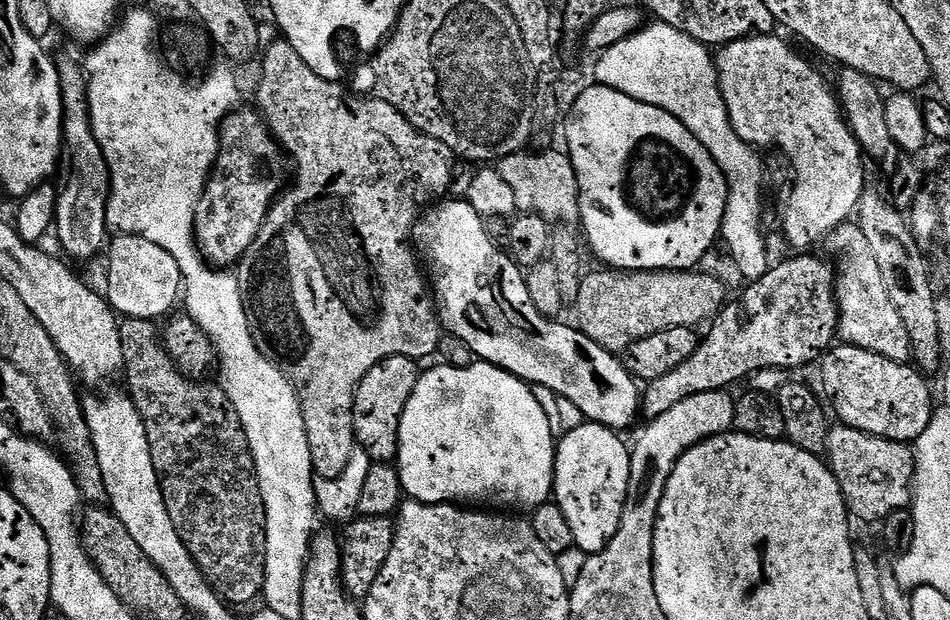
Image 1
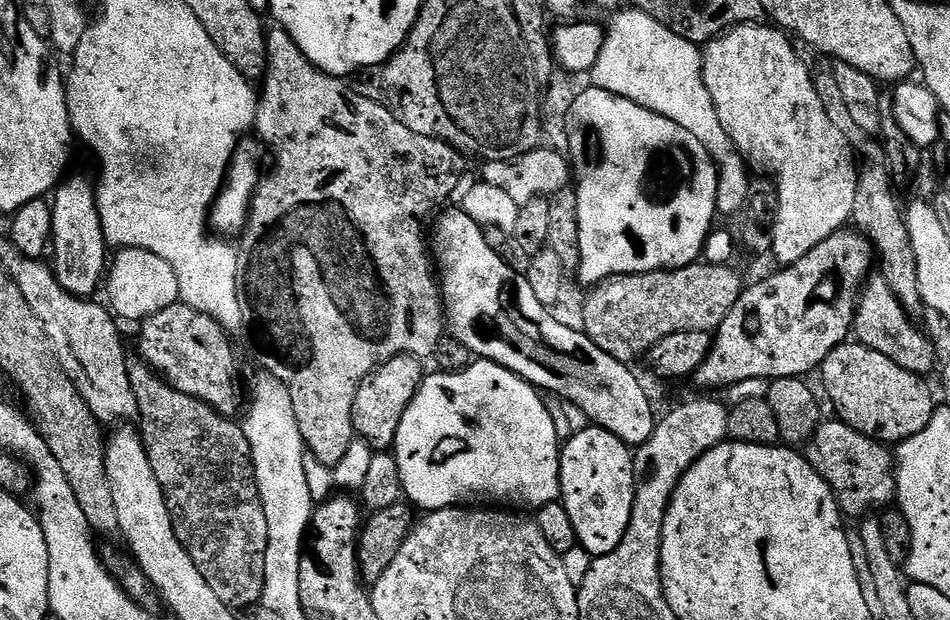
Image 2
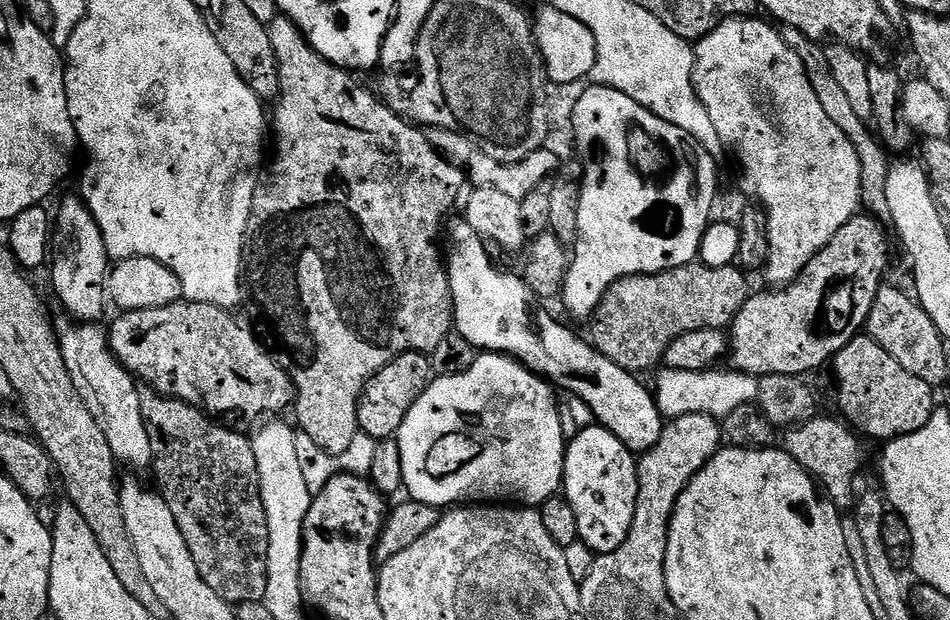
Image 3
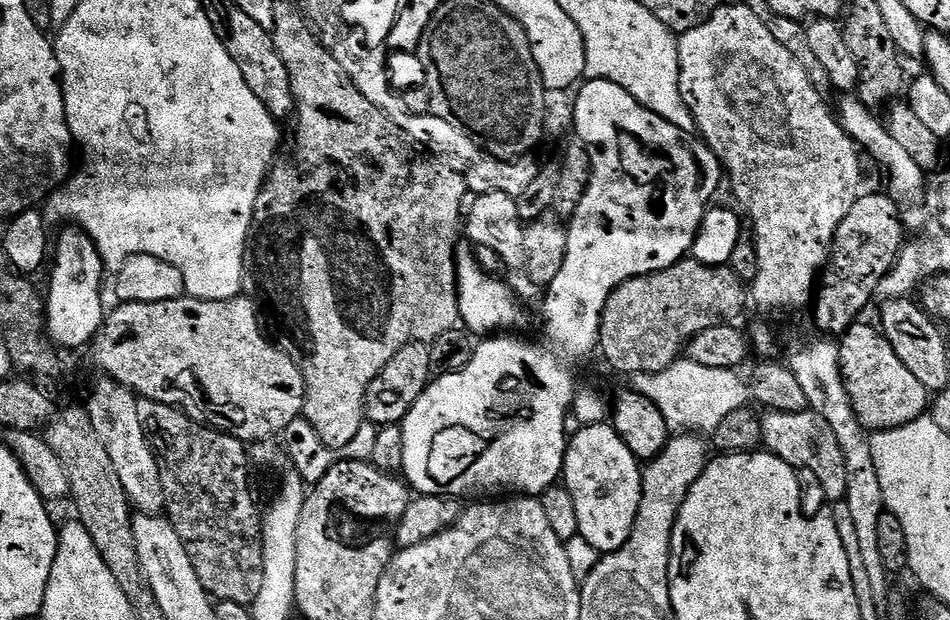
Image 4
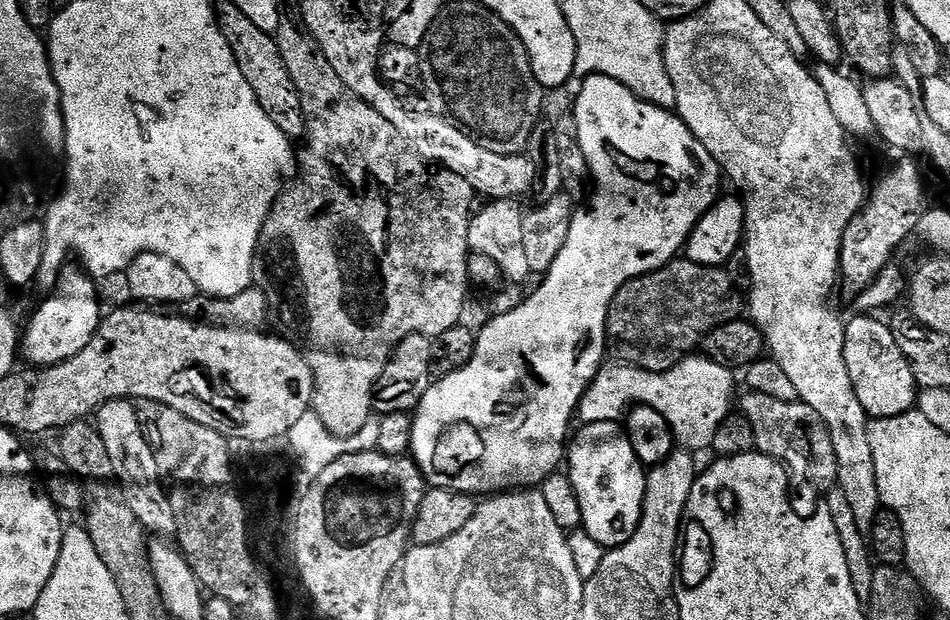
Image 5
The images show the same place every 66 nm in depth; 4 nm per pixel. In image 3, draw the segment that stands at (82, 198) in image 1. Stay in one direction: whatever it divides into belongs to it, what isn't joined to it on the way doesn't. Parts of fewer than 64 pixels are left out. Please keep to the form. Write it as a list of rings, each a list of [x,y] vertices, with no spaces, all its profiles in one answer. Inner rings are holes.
[[[72,194],[60,204],[60,213],[54,216],[54,231],[50,241],[50,264],[52,268],[52,284],[56,287],[56,296],[64,303],[69,317],[80,322],[96,322],[101,318],[106,305],[106,288],[110,261],[106,242],[102,238],[102,230],[98,230],[98,222],[94,214],[80,199]]]

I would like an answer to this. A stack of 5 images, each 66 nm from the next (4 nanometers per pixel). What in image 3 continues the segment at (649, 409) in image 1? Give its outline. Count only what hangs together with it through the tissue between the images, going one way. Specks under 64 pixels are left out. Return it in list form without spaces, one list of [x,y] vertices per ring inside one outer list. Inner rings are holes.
[[[857,214],[851,220],[846,222],[846,226],[842,226],[842,230],[838,230],[838,234],[834,234],[834,238],[830,238],[828,245],[818,253],[809,264],[804,267],[804,272],[792,284],[786,284],[777,287],[772,292],[756,292],[753,291],[749,295],[748,300],[737,312],[737,316],[733,318],[730,325],[730,361],[731,367],[737,372],[744,372],[747,376],[762,377],[766,375],[794,375],[803,377],[806,372],[812,372],[815,368],[820,368],[829,363],[845,346],[858,335],[858,333],[867,325],[868,315],[874,306],[874,302],[878,298],[878,290],[885,283],[884,275],[888,272],[888,236],[884,233],[884,228],[879,219],[871,214]]]

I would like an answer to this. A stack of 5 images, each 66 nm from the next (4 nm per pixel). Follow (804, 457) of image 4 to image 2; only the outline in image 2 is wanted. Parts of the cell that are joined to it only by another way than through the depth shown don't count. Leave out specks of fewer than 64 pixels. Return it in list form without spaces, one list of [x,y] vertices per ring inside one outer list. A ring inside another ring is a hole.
[[[828,418],[810,440],[812,465],[822,474],[845,517],[863,517],[871,508],[884,510],[896,500],[896,466],[894,456],[878,440],[858,434],[840,420]]]

